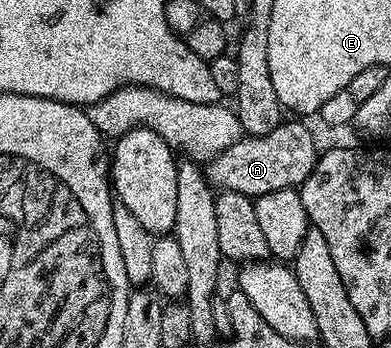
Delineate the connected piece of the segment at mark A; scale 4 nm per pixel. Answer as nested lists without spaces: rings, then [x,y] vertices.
[[[284,121],[277,129],[264,135],[247,135],[237,140],[217,157],[207,160],[205,174],[212,188],[236,191],[252,197],[273,193],[277,189],[296,189],[313,173],[321,147],[315,144],[311,131],[303,121]]]

